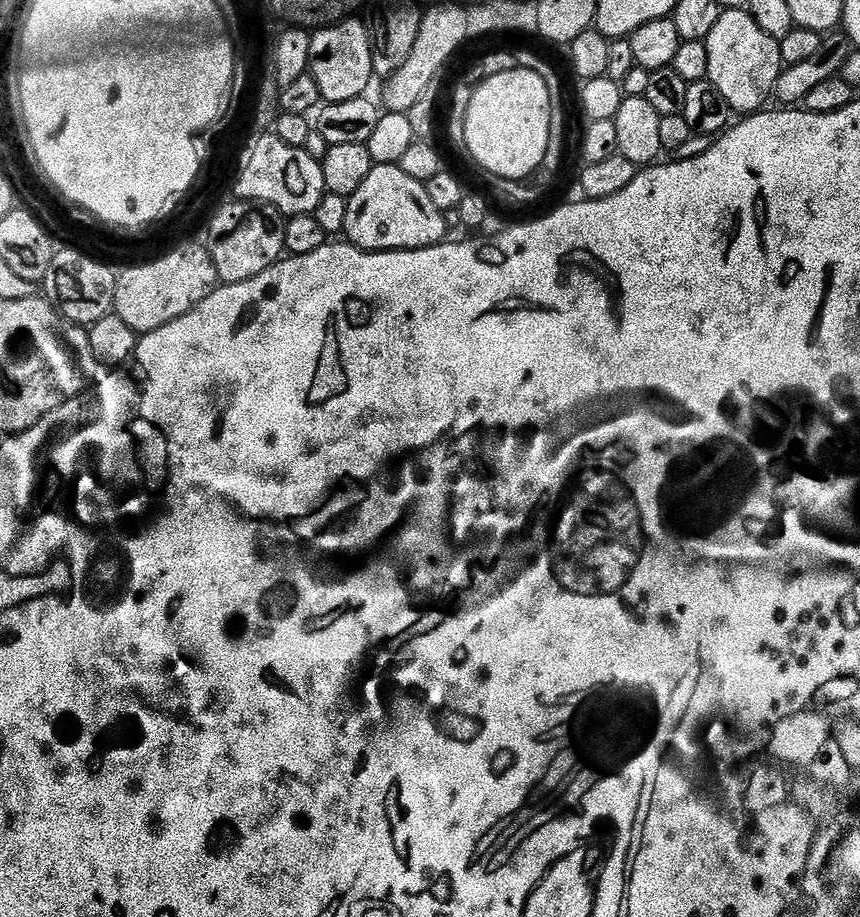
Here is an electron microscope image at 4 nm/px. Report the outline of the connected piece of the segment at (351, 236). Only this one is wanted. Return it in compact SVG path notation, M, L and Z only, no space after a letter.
M378 164L370 170L366 182L362 182L362 186L348 197L343 235L347 243L366 252L412 252L415 248L433 248L435 244L445 243L448 220L449 217L434 206L430 194L426 194L424 181L410 178L399 164Z

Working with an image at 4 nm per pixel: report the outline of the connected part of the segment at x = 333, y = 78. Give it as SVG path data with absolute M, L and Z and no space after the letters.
M344 18L341 24L332 24L329 28L320 28L317 32L313 31L311 33L312 41L310 42L310 62L308 67L314 78L314 82L318 82L318 90L320 91L321 101L333 104L334 102L350 102L350 98L358 98L359 96L365 95L369 90L368 87L371 86L372 80L374 81L374 73L372 70L372 47L370 46L370 38L368 37L368 26L363 19L360 20L348 20L352 18Z

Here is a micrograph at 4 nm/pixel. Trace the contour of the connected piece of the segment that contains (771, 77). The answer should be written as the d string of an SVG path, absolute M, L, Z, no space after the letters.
M743 8L723 9L718 18L718 23L714 26L714 30L710 30L708 39L704 41L704 44L707 61L711 64L706 78L714 86L714 90L718 90L718 94L722 94L722 98L726 98L726 102L731 106L733 113L755 114L767 105L764 103L768 99L770 101L773 99L780 70L785 67L780 53L780 42L770 38L770 34L762 31L758 22L754 22L754 18L747 10Z

